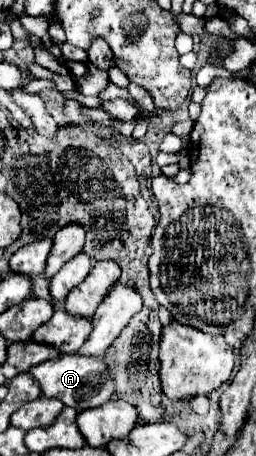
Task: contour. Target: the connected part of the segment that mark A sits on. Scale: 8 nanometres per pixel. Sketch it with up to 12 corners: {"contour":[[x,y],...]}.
{"contour":[[60,354],[30,372],[78,412],[116,392],[102,358]]}

